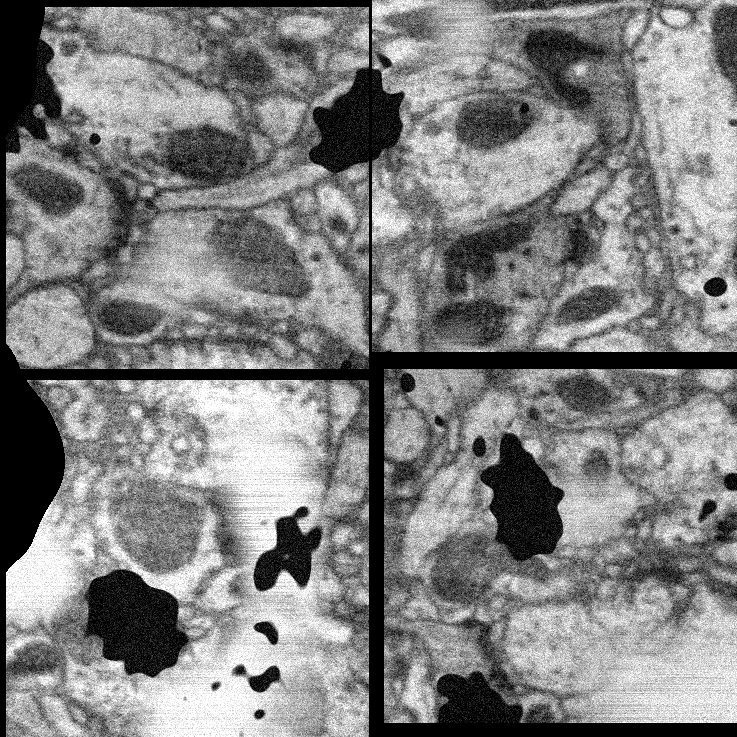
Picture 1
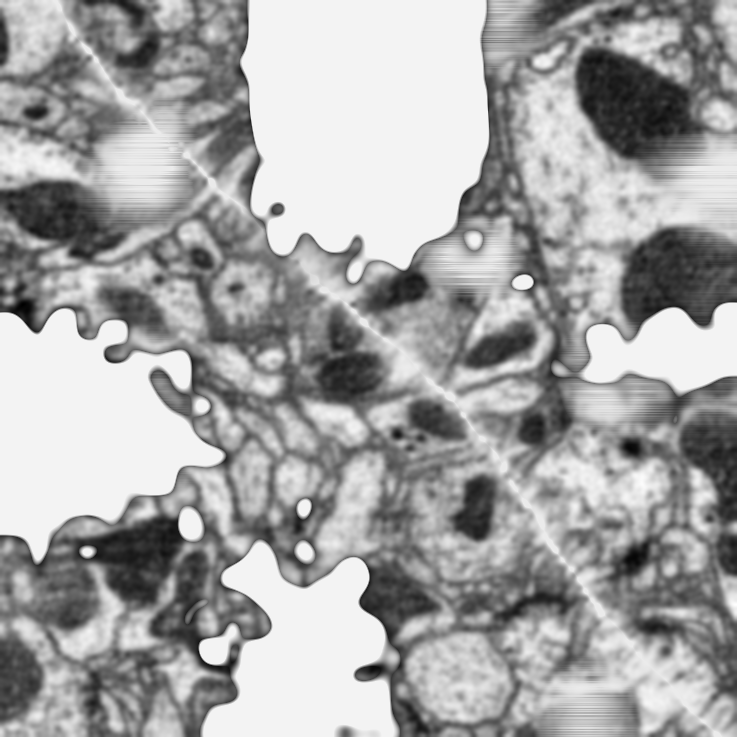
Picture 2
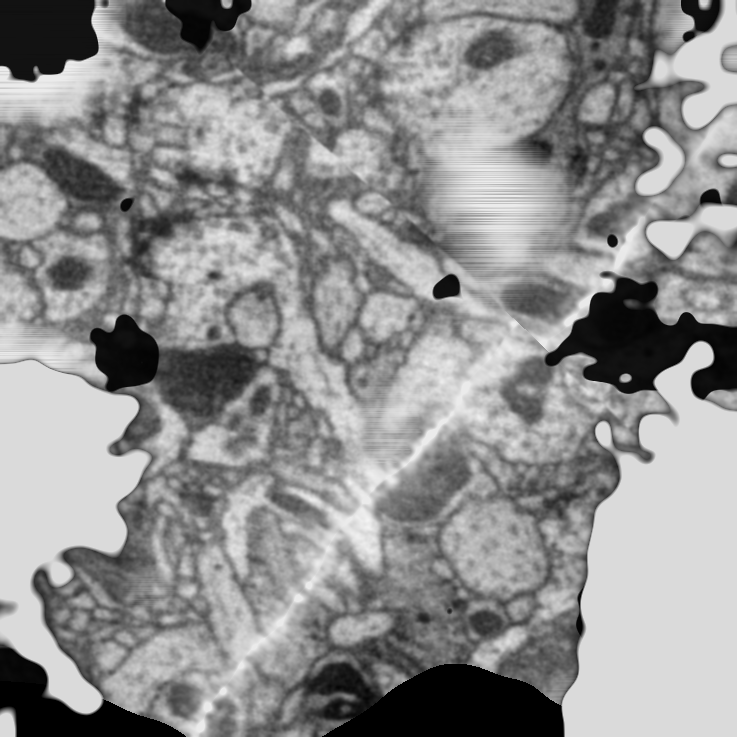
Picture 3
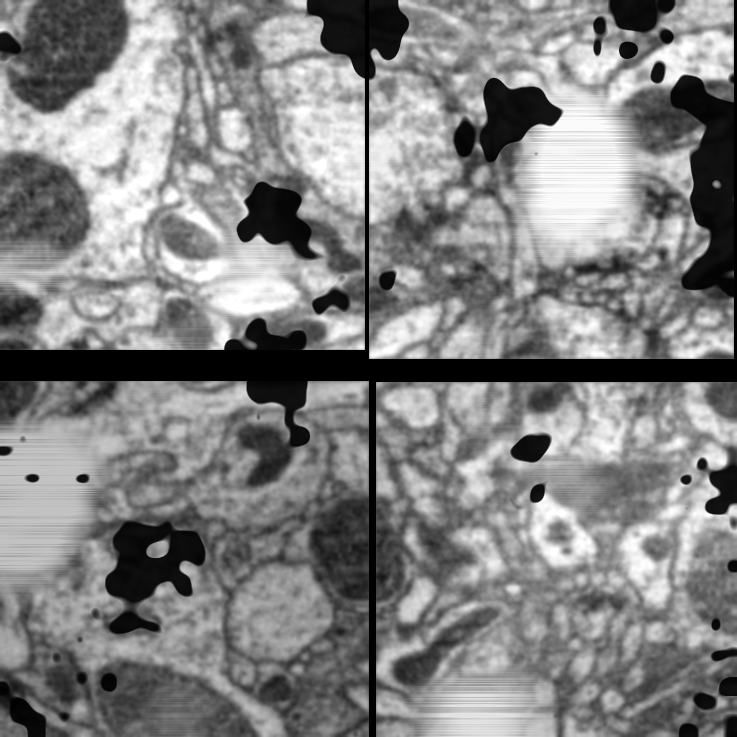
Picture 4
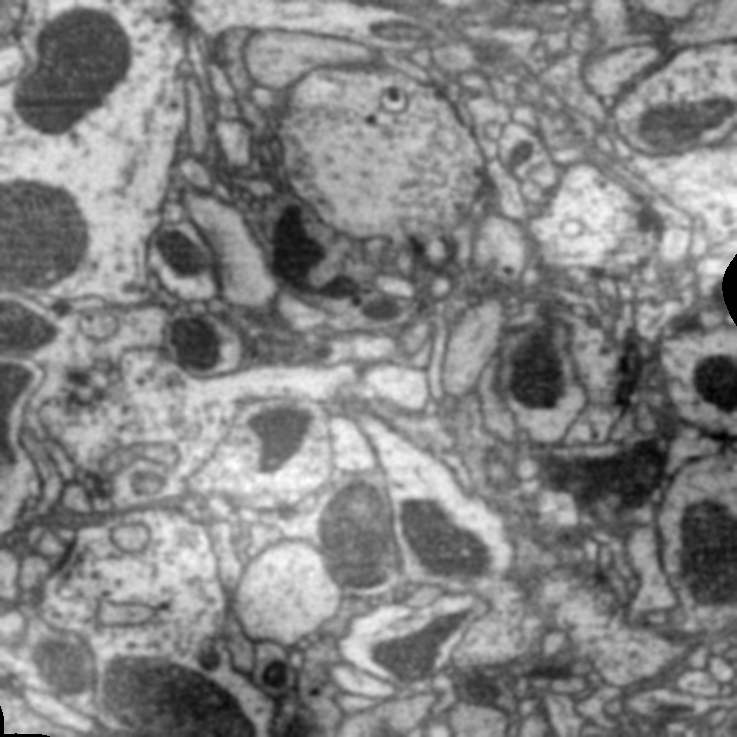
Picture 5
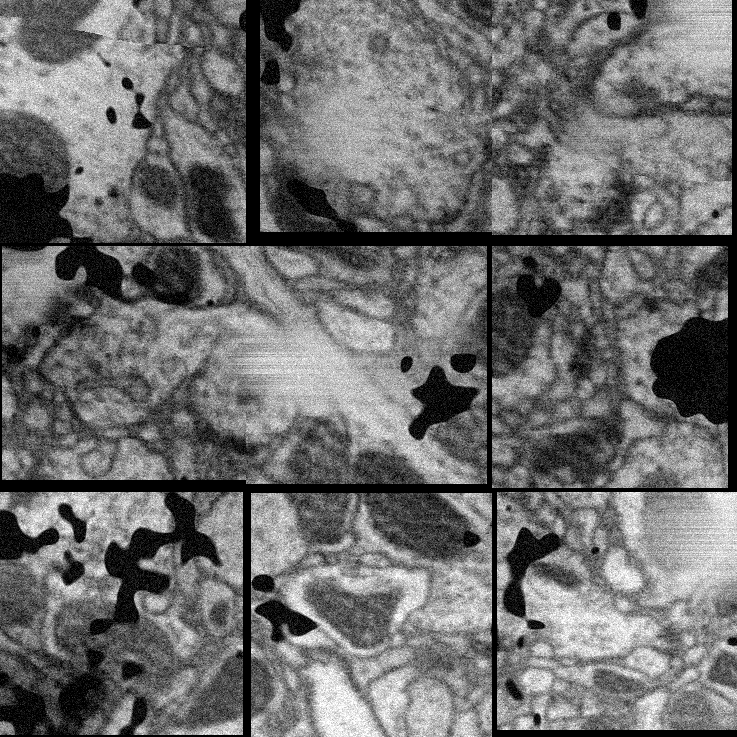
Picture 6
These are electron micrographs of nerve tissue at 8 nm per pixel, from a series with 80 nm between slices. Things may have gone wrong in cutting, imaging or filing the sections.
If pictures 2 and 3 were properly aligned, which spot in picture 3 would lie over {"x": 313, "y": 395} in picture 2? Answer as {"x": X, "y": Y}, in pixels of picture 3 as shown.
{"x": 406, "y": 241}

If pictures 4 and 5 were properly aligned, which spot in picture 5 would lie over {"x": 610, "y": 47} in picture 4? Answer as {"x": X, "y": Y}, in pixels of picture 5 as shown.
{"x": 613, "y": 57}

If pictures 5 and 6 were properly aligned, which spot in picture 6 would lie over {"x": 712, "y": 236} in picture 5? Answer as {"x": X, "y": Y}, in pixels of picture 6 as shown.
{"x": 691, "y": 212}

